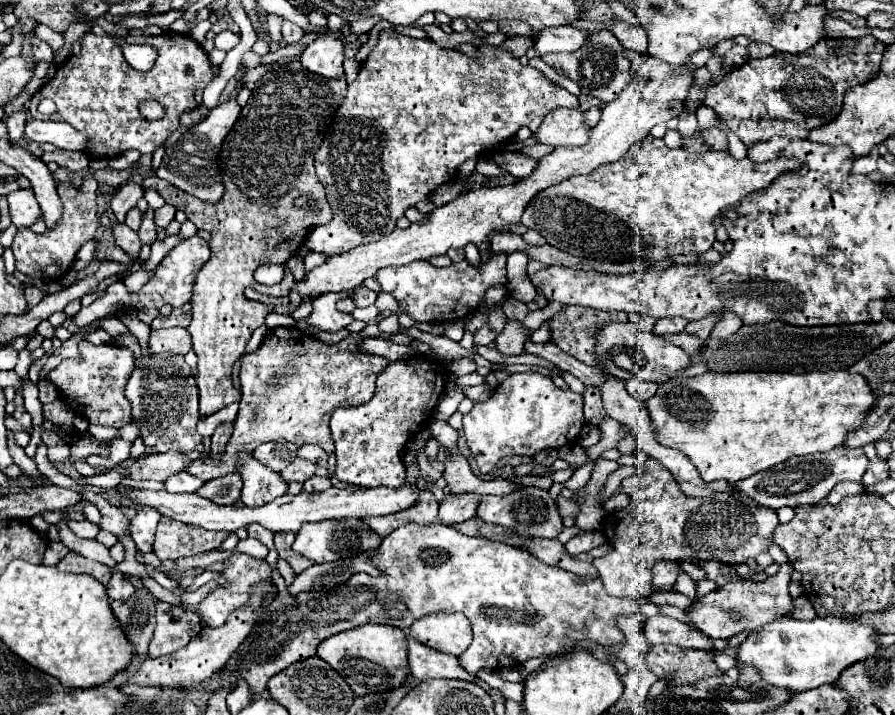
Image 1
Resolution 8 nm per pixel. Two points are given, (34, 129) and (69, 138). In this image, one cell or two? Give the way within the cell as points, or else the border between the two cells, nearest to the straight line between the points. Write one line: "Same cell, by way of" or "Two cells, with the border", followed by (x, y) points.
Same cell, by way of (61, 135)

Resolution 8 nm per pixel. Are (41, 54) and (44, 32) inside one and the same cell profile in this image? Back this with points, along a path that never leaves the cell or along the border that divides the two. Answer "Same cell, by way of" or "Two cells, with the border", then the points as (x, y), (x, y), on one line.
Two cells, with the border (39, 38), (47, 42), (47, 44), (53, 49), (54, 53)

